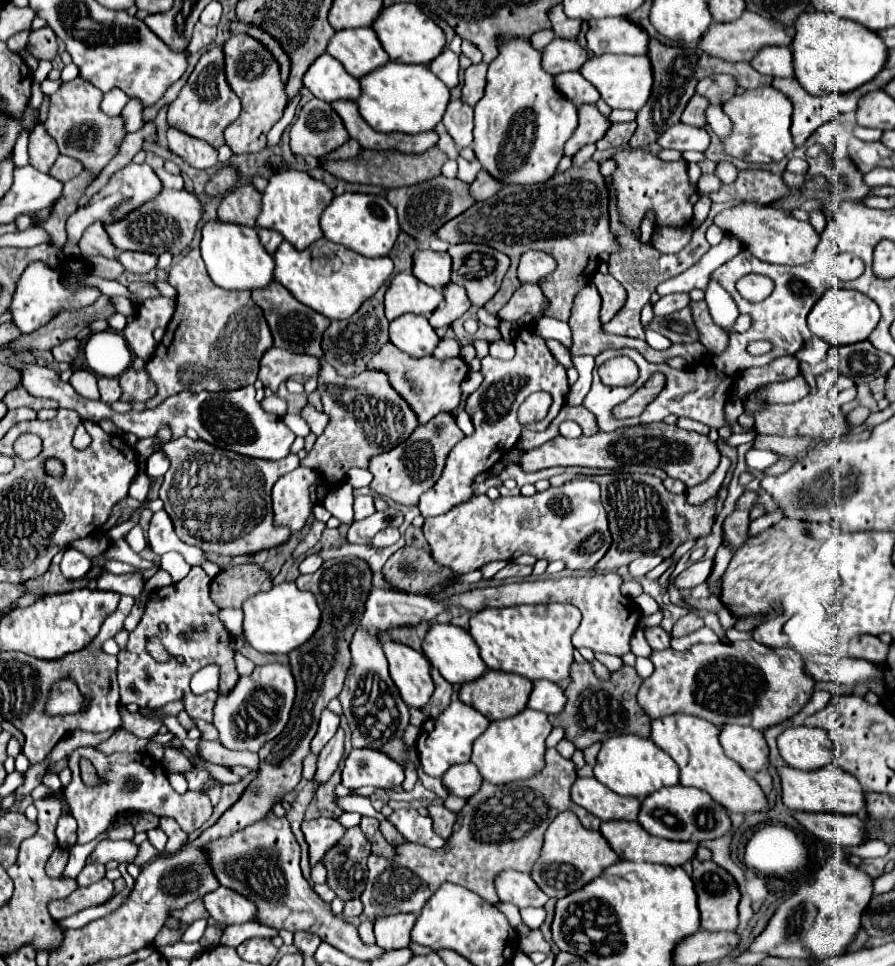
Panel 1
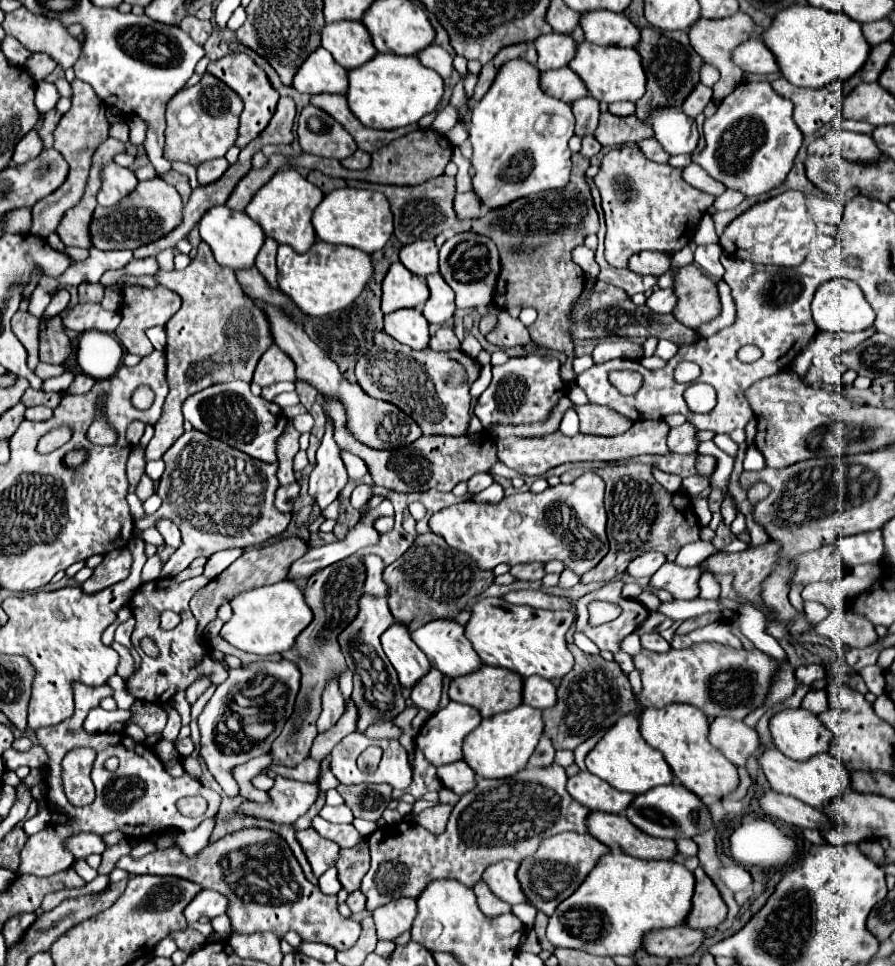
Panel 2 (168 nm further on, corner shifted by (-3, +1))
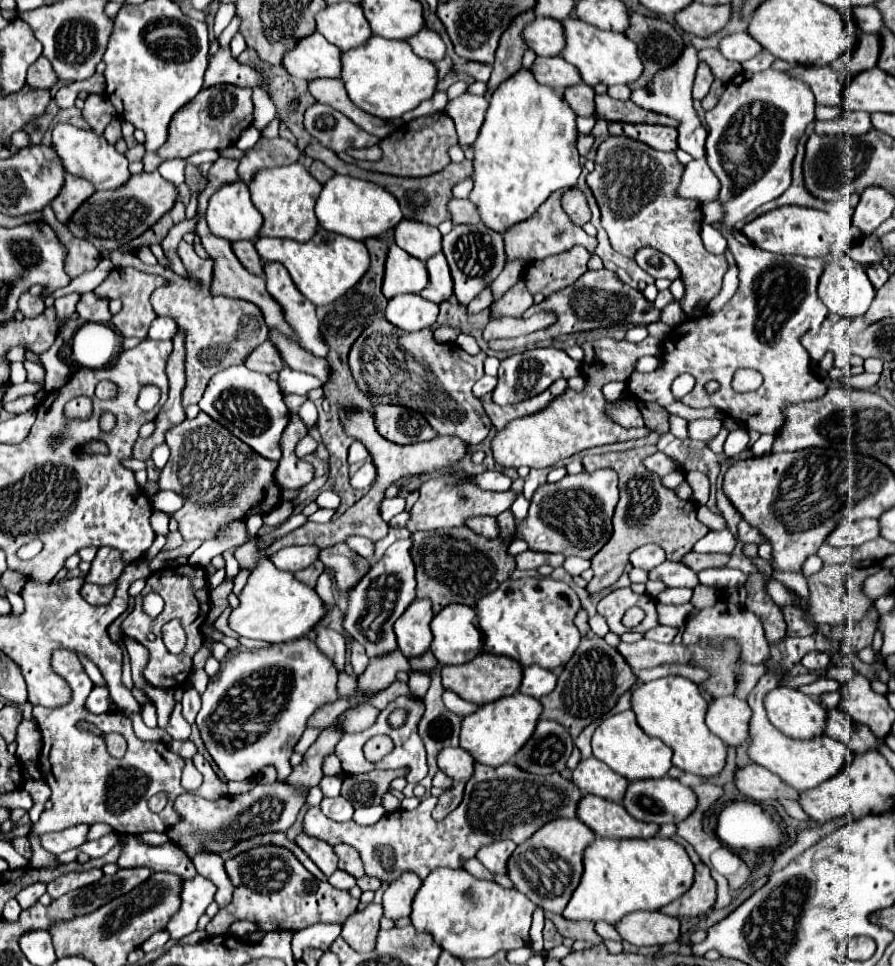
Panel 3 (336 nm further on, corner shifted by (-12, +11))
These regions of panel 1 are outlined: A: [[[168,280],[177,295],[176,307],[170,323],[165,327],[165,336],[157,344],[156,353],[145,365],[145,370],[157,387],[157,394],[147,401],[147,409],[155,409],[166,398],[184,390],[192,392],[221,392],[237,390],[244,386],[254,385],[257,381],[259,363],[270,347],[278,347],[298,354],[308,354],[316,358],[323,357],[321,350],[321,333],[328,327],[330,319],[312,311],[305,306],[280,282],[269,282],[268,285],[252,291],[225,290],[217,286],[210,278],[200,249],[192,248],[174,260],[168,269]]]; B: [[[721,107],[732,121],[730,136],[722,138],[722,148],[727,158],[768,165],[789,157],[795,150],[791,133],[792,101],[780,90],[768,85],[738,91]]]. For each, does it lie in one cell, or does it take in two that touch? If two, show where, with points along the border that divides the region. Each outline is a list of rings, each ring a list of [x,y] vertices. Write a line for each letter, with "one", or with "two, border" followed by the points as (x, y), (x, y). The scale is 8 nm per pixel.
A: two, border (251, 291), (251, 299), (260, 308), (266, 320), (273, 346)
B: one

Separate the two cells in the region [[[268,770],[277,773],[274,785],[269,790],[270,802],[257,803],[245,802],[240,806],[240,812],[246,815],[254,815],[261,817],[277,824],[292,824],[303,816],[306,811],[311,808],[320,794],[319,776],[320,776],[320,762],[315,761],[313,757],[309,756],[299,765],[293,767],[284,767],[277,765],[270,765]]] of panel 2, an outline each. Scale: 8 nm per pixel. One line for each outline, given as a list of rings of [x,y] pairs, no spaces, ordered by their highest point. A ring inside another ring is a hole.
[[[311,756],[293,767],[272,764],[267,769],[272,770],[282,777],[296,779],[296,781],[312,782],[318,780],[320,776],[320,762],[315,761]]]
[[[277,775],[274,781],[268,792],[270,802],[245,802],[241,804],[240,812],[277,824],[292,824],[311,808],[320,794],[319,779],[304,782]]]

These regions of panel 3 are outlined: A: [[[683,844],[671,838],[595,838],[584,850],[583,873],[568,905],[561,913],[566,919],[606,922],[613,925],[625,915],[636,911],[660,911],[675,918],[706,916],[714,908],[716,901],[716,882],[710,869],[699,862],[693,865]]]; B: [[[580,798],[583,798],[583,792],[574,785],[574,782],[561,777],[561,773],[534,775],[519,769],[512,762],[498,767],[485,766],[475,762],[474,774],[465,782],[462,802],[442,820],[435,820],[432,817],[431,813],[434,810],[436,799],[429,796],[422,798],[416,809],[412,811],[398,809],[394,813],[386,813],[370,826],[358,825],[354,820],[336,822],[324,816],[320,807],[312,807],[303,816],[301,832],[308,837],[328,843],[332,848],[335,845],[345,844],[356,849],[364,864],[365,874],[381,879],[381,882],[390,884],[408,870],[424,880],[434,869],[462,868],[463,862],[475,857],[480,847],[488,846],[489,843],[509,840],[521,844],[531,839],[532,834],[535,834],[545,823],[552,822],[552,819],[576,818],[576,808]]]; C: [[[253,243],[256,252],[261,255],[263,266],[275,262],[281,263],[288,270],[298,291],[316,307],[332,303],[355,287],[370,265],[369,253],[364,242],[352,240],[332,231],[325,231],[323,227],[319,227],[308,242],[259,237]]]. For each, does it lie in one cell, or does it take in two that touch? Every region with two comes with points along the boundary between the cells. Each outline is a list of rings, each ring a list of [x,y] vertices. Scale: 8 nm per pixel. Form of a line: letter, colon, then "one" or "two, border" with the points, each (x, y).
A: two, border (695, 865), (689, 887), (659, 910)
B: one
C: one

